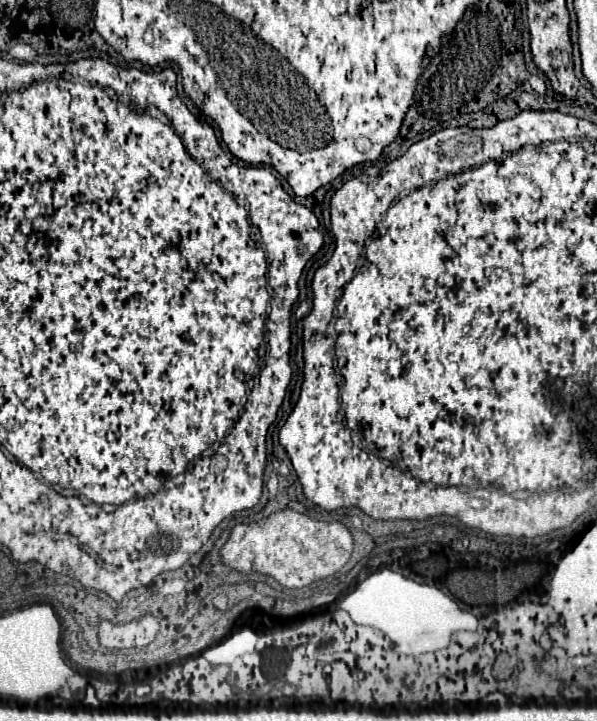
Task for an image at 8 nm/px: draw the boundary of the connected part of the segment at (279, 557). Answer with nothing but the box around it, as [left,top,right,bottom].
[221,509,353,589]

